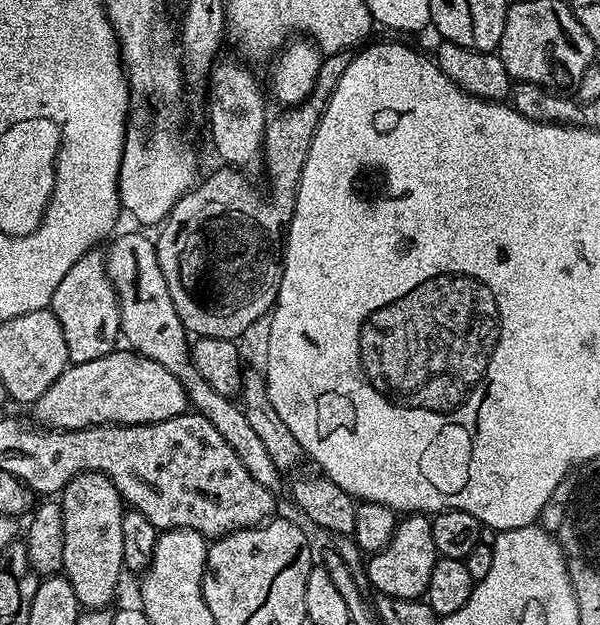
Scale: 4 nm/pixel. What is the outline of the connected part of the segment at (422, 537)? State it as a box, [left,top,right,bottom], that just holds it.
[367,515,437,601]

